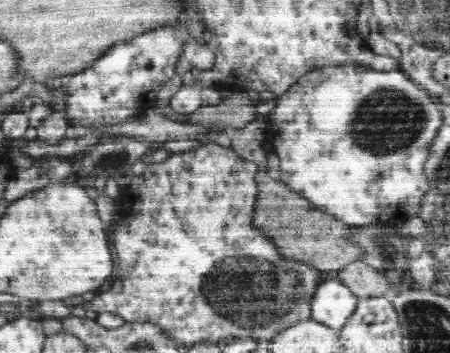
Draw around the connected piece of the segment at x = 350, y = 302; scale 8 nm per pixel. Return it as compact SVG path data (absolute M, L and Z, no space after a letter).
M327 275L310 301L311 318L338 331L355 312L359 300L338 277Z

